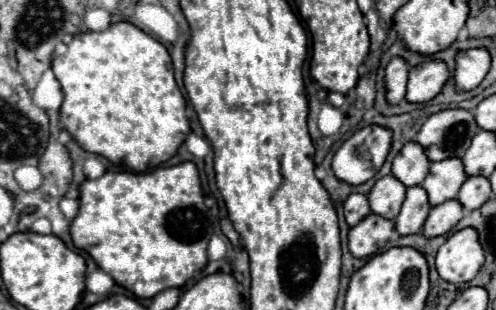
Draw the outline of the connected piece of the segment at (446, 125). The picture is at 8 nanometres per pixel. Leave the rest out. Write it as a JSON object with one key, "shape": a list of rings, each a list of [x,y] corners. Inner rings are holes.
{"shape":[[[448,108],[432,114],[420,128],[416,142],[424,146],[432,162],[448,156],[464,156],[474,134],[478,132],[476,118],[470,110]]]}

